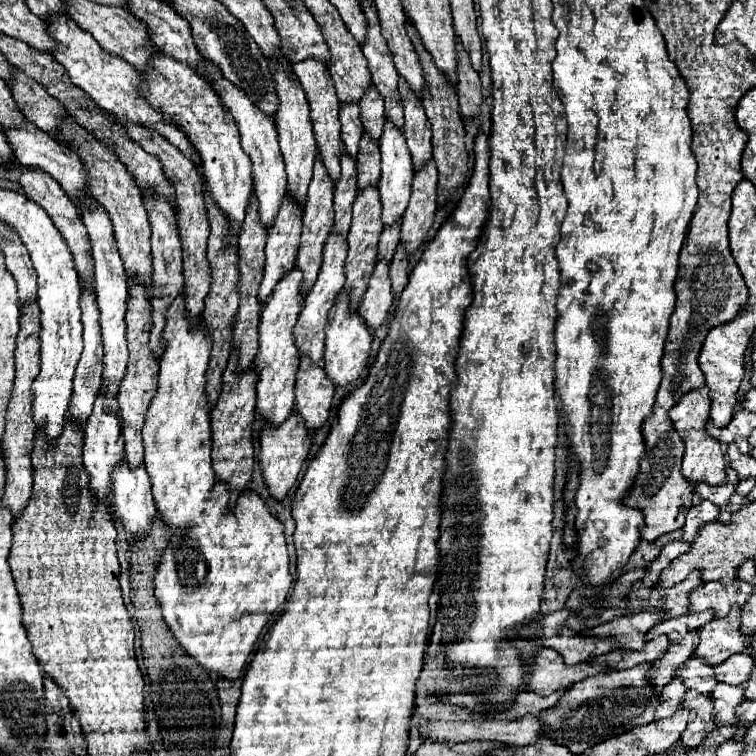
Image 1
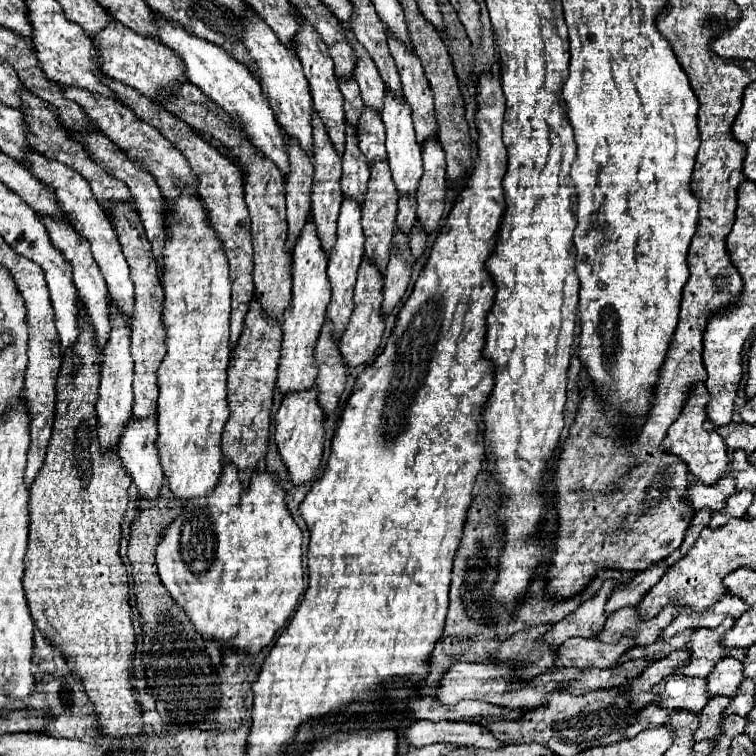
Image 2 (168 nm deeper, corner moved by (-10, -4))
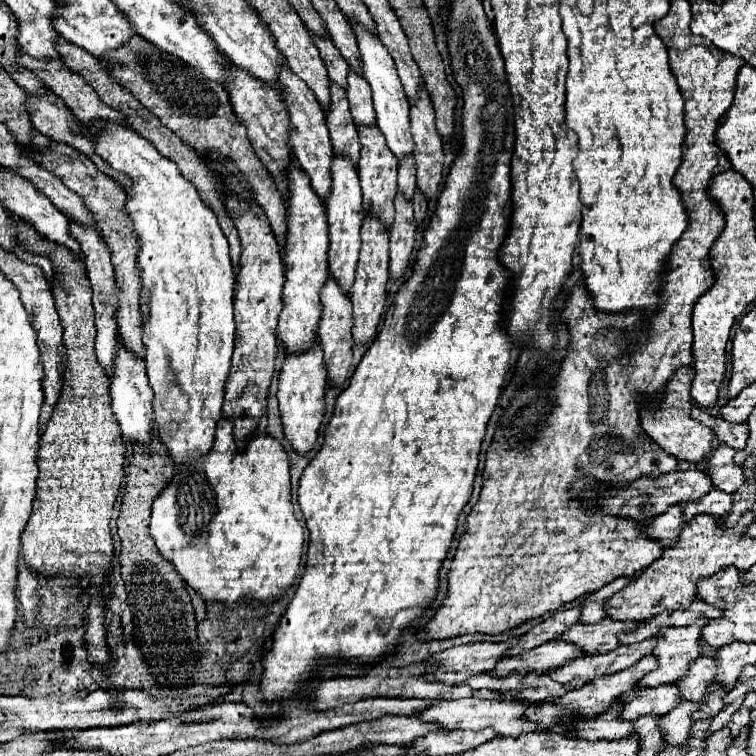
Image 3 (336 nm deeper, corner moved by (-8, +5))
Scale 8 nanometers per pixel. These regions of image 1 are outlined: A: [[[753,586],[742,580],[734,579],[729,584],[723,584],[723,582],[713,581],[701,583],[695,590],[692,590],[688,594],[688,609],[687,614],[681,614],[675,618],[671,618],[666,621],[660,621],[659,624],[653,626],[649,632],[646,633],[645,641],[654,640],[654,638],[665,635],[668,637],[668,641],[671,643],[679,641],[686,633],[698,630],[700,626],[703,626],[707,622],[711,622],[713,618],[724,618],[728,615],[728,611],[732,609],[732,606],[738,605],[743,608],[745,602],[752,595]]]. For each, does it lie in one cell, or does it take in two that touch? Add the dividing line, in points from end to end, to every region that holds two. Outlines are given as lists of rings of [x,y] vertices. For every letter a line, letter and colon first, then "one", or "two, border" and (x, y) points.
A: two, border (687, 613), (709, 609), (714, 617)

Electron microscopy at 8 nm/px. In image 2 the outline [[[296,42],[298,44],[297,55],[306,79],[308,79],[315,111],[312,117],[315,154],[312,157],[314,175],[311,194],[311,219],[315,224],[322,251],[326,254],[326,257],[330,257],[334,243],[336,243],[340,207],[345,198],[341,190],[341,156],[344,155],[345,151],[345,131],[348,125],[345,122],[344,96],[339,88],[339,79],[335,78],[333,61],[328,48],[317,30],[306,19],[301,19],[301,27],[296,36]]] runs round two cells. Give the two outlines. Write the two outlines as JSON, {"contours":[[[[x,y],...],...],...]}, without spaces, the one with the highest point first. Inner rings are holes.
{"contours":[[[[303,18],[301,19],[299,33],[296,36],[296,42],[298,44],[297,55],[306,79],[308,79],[312,101],[314,101],[314,111],[328,131],[328,137],[334,149],[342,156],[345,151],[345,131],[348,123],[345,122],[344,96],[339,88],[339,79],[335,78],[333,61],[328,52],[328,48],[317,30]]],[[[317,114],[312,117],[312,130],[314,137],[315,154],[312,157],[314,166],[313,186],[312,186],[312,210],[311,219],[315,224],[316,233],[318,233],[319,243],[326,257],[330,257],[337,236],[337,221],[339,218],[340,207],[344,200],[344,194],[341,190],[342,178],[342,158],[334,149],[328,131]]]]}

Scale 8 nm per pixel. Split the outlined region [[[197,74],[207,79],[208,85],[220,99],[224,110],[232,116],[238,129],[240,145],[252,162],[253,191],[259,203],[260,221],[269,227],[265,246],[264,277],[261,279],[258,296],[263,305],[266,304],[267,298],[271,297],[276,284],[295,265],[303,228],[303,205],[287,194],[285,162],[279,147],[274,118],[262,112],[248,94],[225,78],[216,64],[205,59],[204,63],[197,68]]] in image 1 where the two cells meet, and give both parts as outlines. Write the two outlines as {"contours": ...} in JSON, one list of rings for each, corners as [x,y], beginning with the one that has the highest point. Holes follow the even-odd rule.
{"contours":[[[[205,59],[204,63],[197,68],[197,74],[207,79],[208,85],[220,99],[220,104],[234,120],[236,129],[238,129],[240,145],[242,145],[244,152],[250,156],[252,162],[253,191],[259,203],[260,221],[265,226],[271,227],[280,211],[284,195],[287,193],[285,162],[279,147],[275,120],[272,116],[262,112],[241,88],[225,78],[216,64]]],[[[286,193],[267,234],[264,277],[261,279],[258,296],[261,305],[266,304],[276,284],[295,265],[303,228],[302,220],[303,205]]]]}

